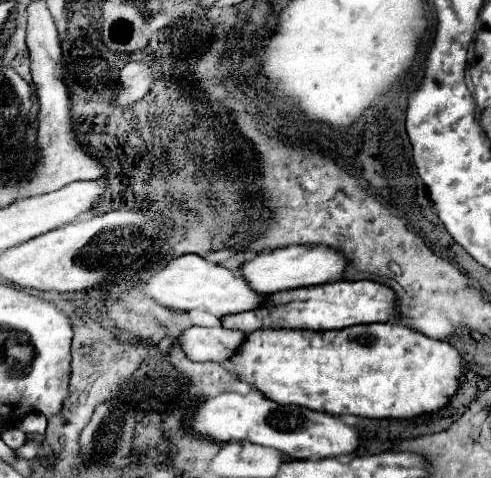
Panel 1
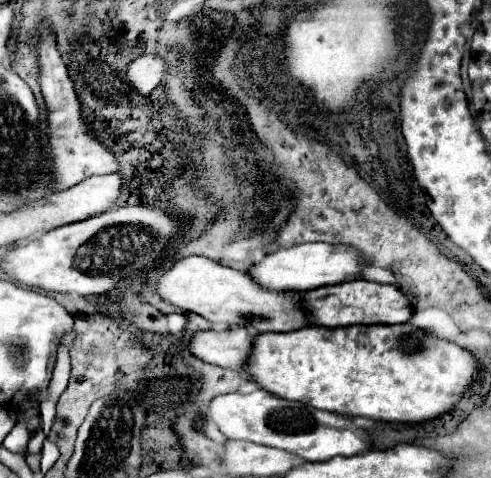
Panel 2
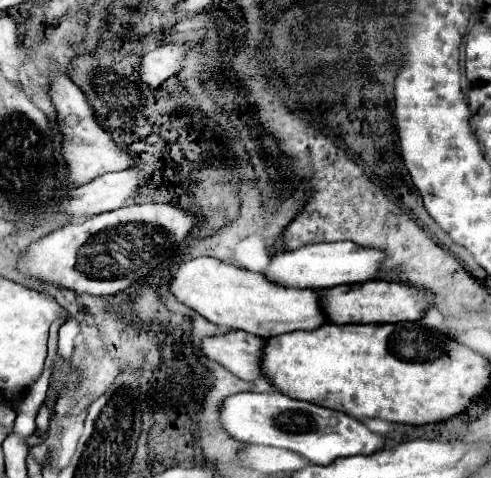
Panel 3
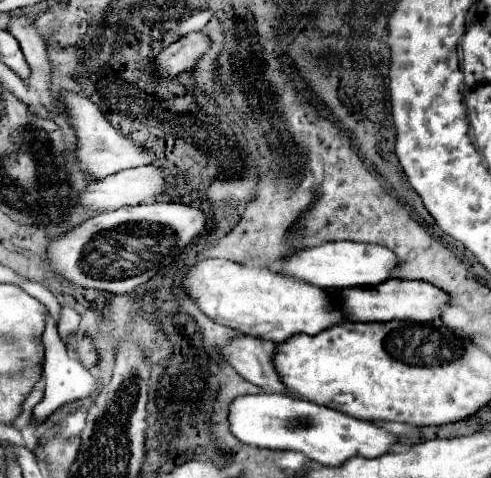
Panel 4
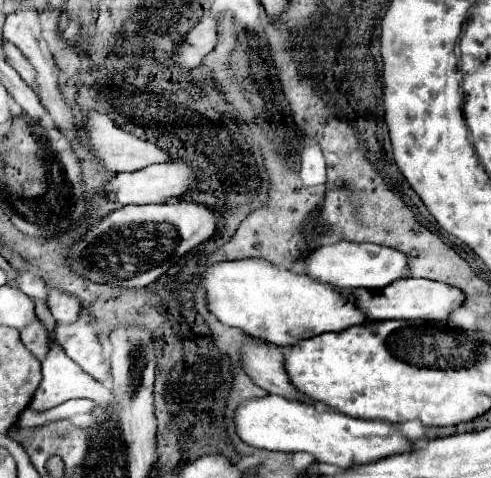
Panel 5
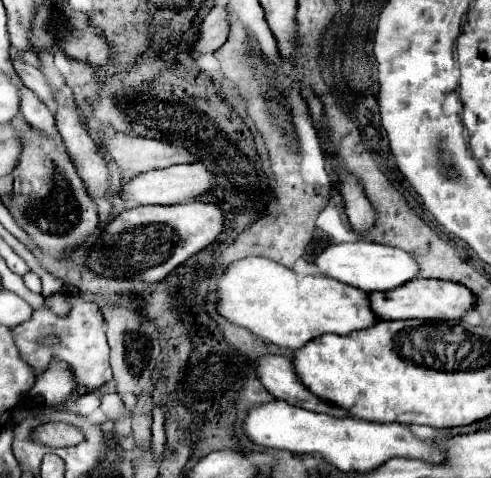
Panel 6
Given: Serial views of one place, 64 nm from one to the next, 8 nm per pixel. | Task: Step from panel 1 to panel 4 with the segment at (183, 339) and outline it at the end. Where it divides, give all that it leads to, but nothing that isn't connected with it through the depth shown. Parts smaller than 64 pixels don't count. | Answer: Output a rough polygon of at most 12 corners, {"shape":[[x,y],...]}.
{"shape":[[238,334],[218,354],[248,382],[286,392],[274,342]]}

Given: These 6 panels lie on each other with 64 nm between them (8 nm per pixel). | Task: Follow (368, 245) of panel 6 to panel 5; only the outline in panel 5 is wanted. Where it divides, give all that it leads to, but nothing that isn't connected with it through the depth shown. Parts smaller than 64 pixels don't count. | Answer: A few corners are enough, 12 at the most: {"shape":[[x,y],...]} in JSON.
{"shape":[[336,242],[304,260],[312,280],[384,288],[408,260],[380,244]]}

